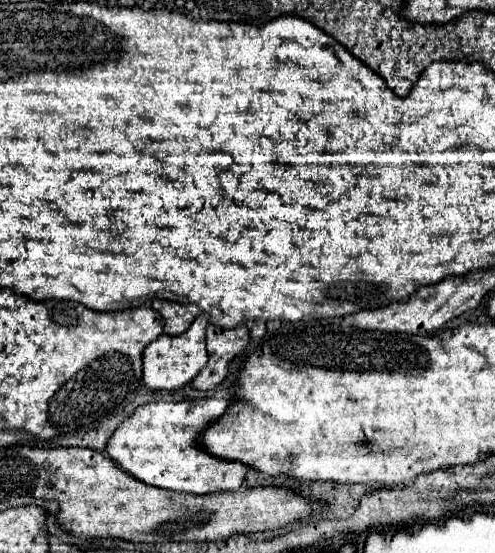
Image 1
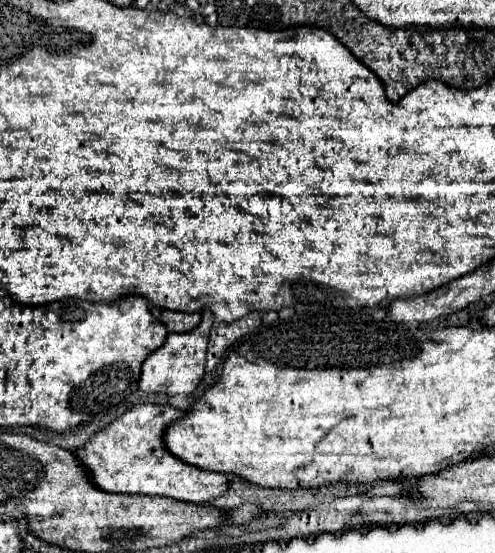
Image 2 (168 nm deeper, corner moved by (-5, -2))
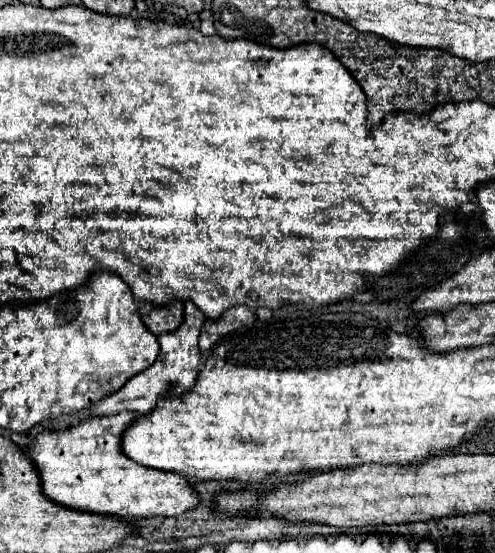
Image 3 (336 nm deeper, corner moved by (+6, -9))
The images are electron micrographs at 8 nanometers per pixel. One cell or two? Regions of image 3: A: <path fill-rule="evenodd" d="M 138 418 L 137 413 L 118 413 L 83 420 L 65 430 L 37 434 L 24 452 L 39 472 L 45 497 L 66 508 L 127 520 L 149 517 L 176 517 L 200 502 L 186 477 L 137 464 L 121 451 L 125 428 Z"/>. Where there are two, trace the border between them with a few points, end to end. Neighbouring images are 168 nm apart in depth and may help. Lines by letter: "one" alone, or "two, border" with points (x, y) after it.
A: one

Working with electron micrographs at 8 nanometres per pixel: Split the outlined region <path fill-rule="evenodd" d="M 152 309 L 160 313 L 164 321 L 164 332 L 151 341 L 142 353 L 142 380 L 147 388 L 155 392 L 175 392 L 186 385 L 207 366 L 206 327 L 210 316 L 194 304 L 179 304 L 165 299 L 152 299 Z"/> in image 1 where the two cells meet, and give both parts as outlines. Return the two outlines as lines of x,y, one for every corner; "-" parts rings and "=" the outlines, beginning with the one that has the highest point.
158,298
152,299
151,306
161,315
165,334
172,336
187,331
202,312
202,309
194,304
179,304
=
201,312
195,322
181,335
167,335
165,332
151,341
142,353
142,380
147,388
155,392
175,392
186,385
191,385
193,379
207,366
206,327
210,324
210,316

